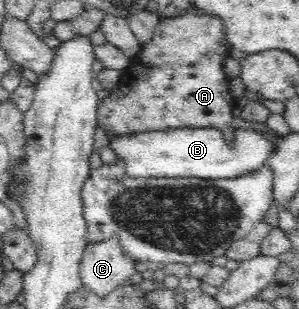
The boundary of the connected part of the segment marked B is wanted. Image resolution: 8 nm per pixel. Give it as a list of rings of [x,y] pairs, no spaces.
[[[215,127],[177,128],[165,131],[135,133],[121,137],[109,137],[109,149],[118,155],[120,163],[125,165],[125,172],[130,178],[201,178],[202,180],[218,180],[247,175],[265,167],[267,159],[276,151],[280,141],[272,141],[268,135],[253,129],[237,129],[235,141],[226,143],[223,133]]]

